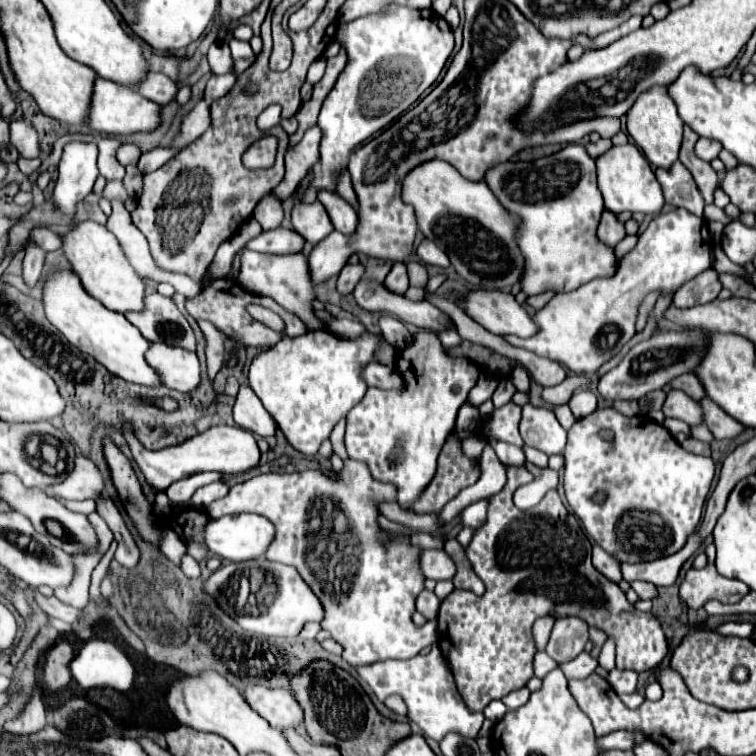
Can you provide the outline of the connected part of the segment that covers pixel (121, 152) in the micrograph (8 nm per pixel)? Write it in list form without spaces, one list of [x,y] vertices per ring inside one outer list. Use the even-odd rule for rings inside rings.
[[[123,144],[119,150],[117,150],[117,160],[127,166],[127,164],[137,164],[141,156],[141,150],[137,144]]]

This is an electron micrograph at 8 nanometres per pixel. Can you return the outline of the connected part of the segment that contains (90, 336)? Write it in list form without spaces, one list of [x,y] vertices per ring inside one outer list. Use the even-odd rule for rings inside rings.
[[[57,270],[43,280],[43,306],[47,320],[81,352],[93,356],[109,372],[123,380],[137,382],[143,386],[159,386],[159,374],[145,362],[149,342],[141,332],[123,316],[107,310],[99,300],[89,296],[73,270]]]

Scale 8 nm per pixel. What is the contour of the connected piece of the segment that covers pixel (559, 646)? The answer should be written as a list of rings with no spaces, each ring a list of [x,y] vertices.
[[[575,616],[559,618],[553,626],[553,632],[551,632],[545,652],[557,664],[573,660],[577,654],[583,652],[587,640],[589,640],[587,628],[589,626],[585,622],[581,622],[581,618],[575,618]]]

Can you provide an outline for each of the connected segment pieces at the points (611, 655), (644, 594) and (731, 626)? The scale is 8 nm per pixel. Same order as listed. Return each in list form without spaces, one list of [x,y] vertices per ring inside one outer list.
[[[605,642],[599,654],[599,666],[605,668],[607,672],[615,668],[615,644],[613,642]]]
[[[633,582],[631,588],[639,594],[641,600],[653,600],[657,598],[657,588],[653,584],[647,584],[647,582]]]
[[[725,622],[715,628],[717,634],[723,636],[739,636],[739,638],[751,638],[753,624],[751,622]]]

